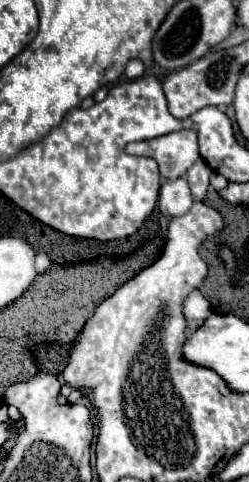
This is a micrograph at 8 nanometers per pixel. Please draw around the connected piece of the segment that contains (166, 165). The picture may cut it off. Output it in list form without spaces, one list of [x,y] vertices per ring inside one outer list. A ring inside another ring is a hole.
[[[177,130],[159,138],[131,142],[127,154],[151,156],[159,164],[159,172],[167,180],[185,176],[185,172],[199,158],[197,134],[193,130]]]

